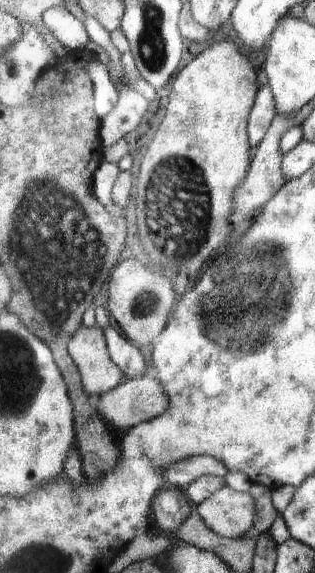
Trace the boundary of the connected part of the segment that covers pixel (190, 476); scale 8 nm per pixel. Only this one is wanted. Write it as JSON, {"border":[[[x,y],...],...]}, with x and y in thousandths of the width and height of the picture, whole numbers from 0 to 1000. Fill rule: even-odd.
{"border":[[[629,794],[590,799],[543,818],[533,818],[533,841],[546,850],[597,855],[625,838],[638,834],[705,832],[717,834],[733,820],[711,805],[670,799],[663,794]]]}

